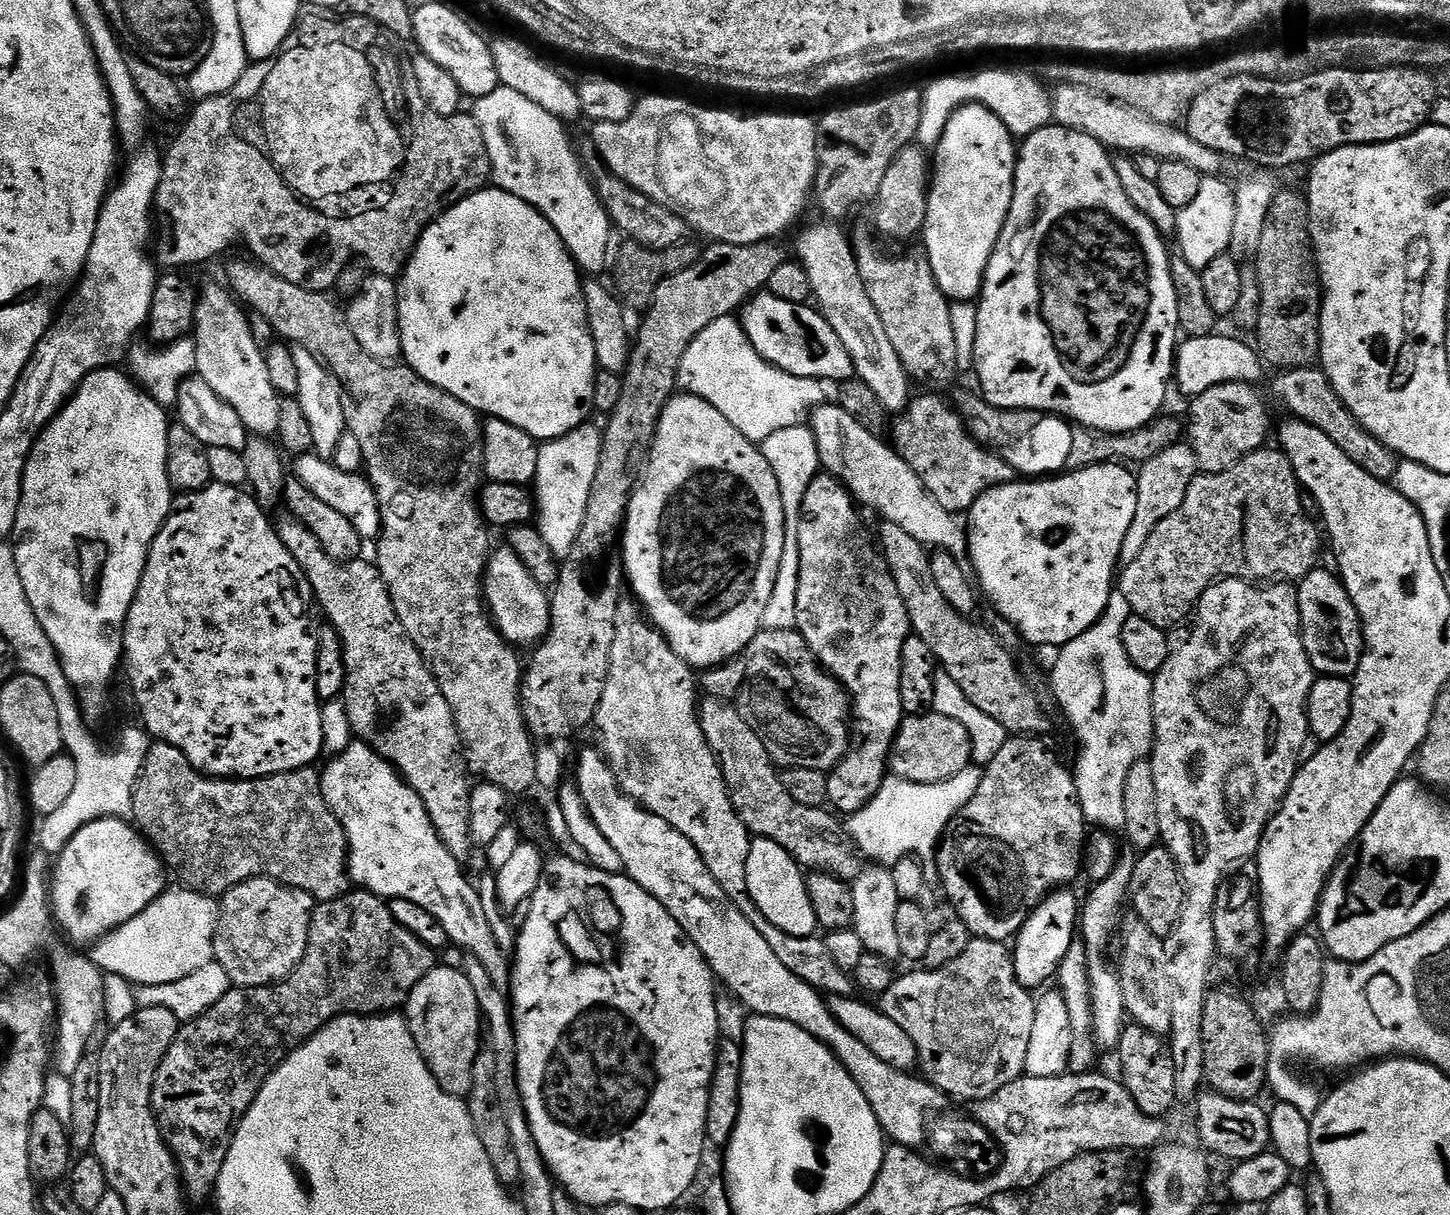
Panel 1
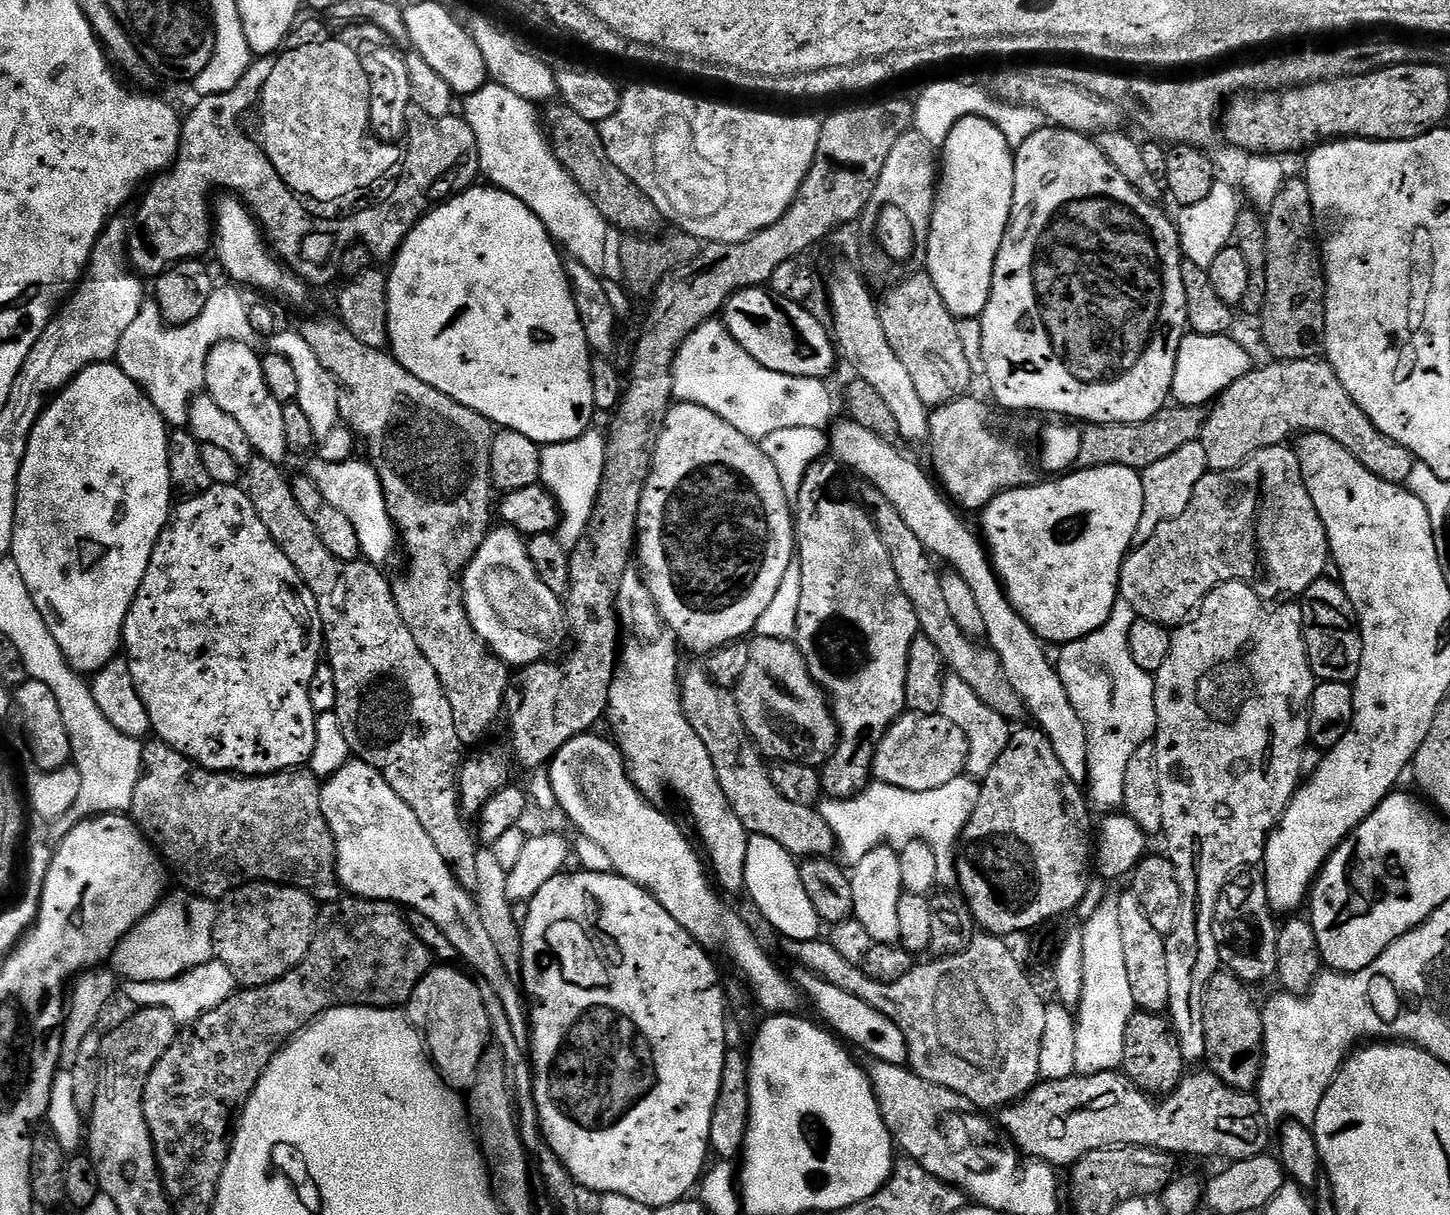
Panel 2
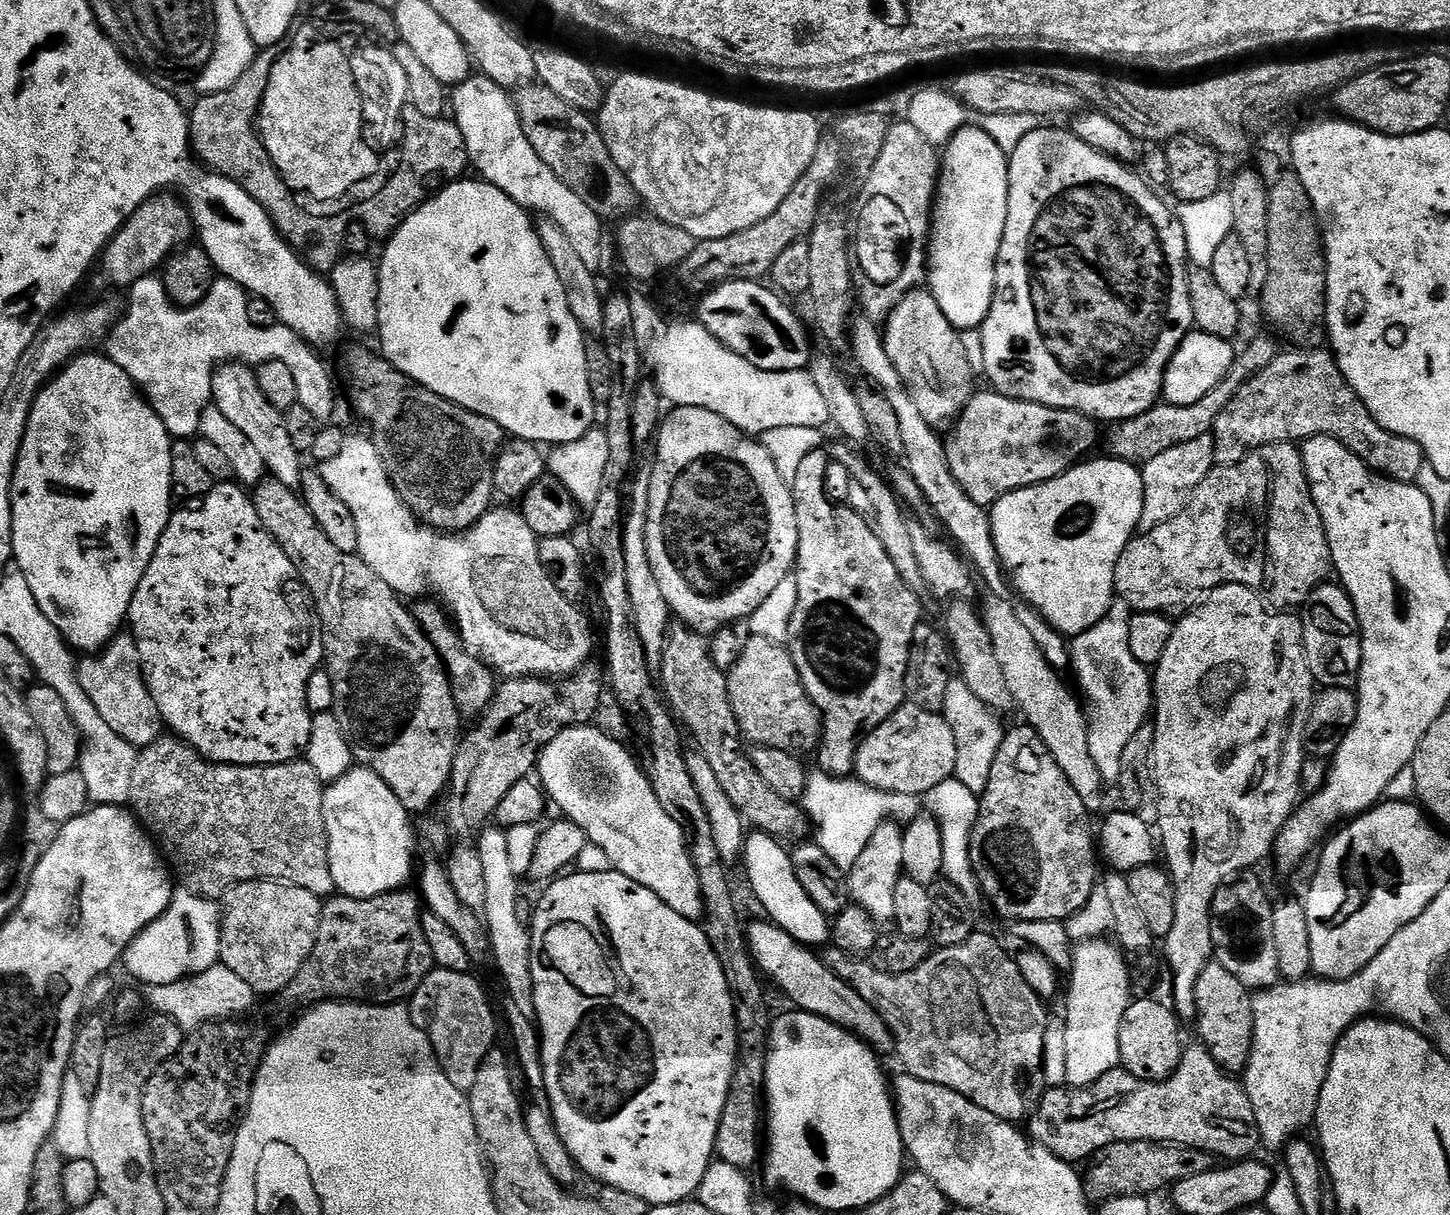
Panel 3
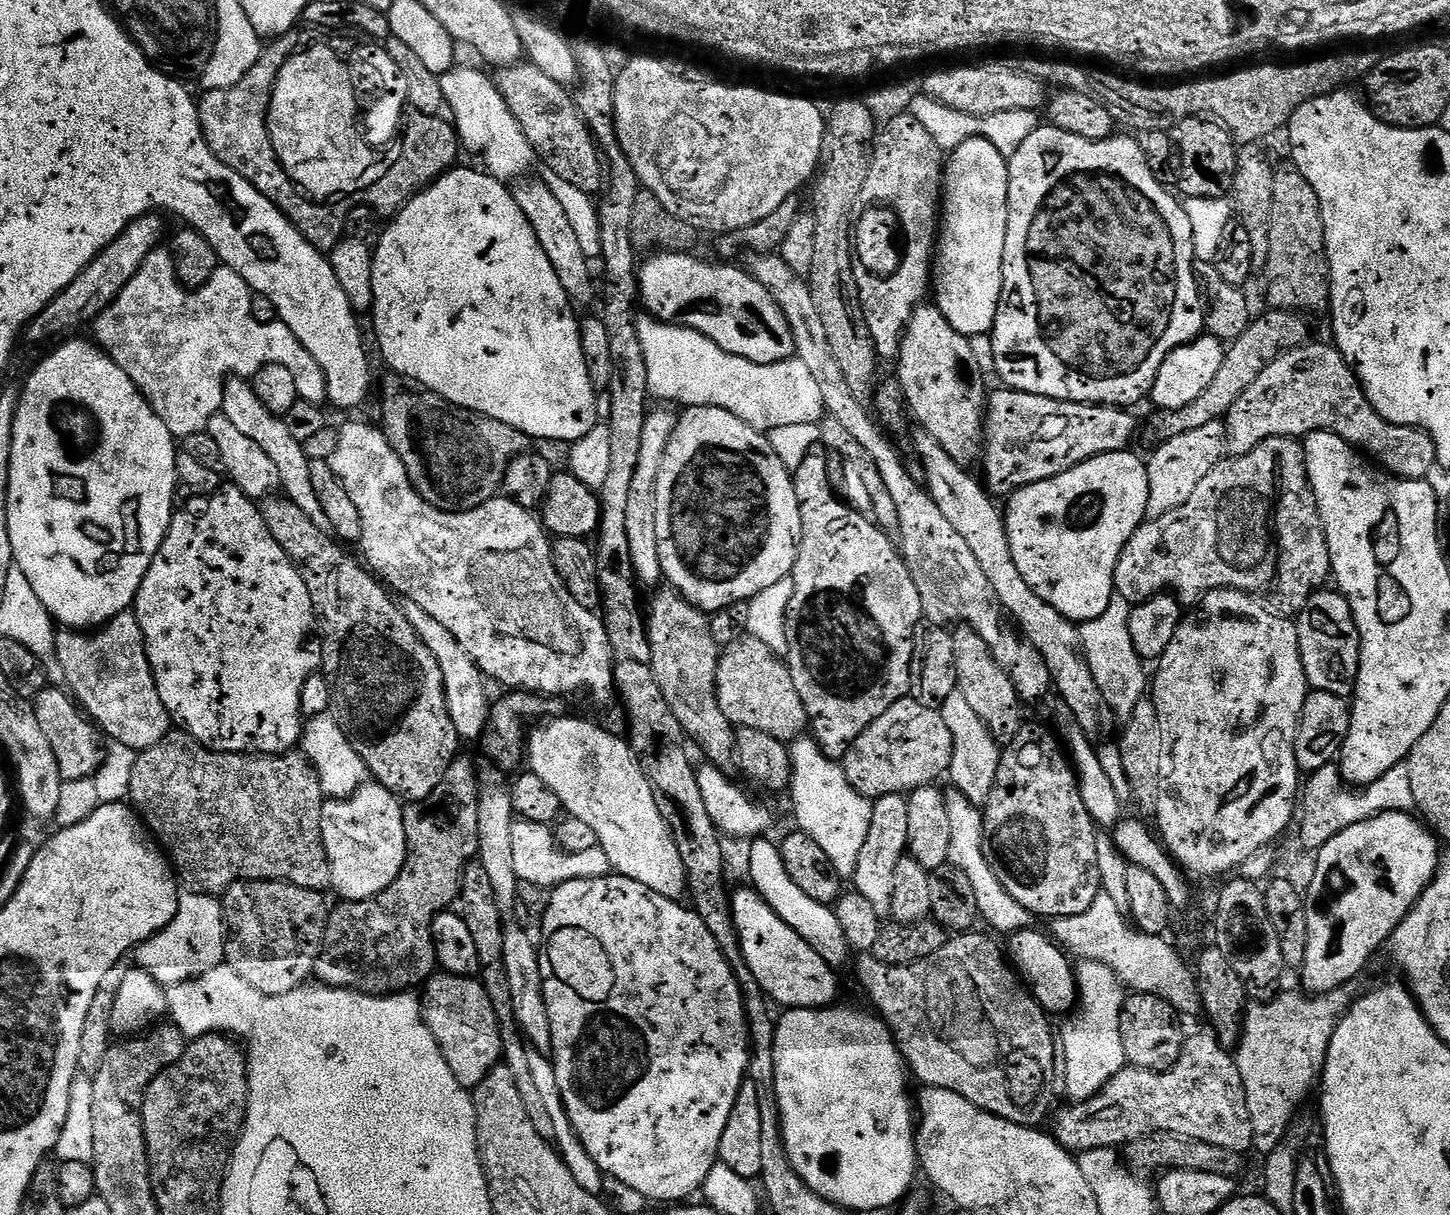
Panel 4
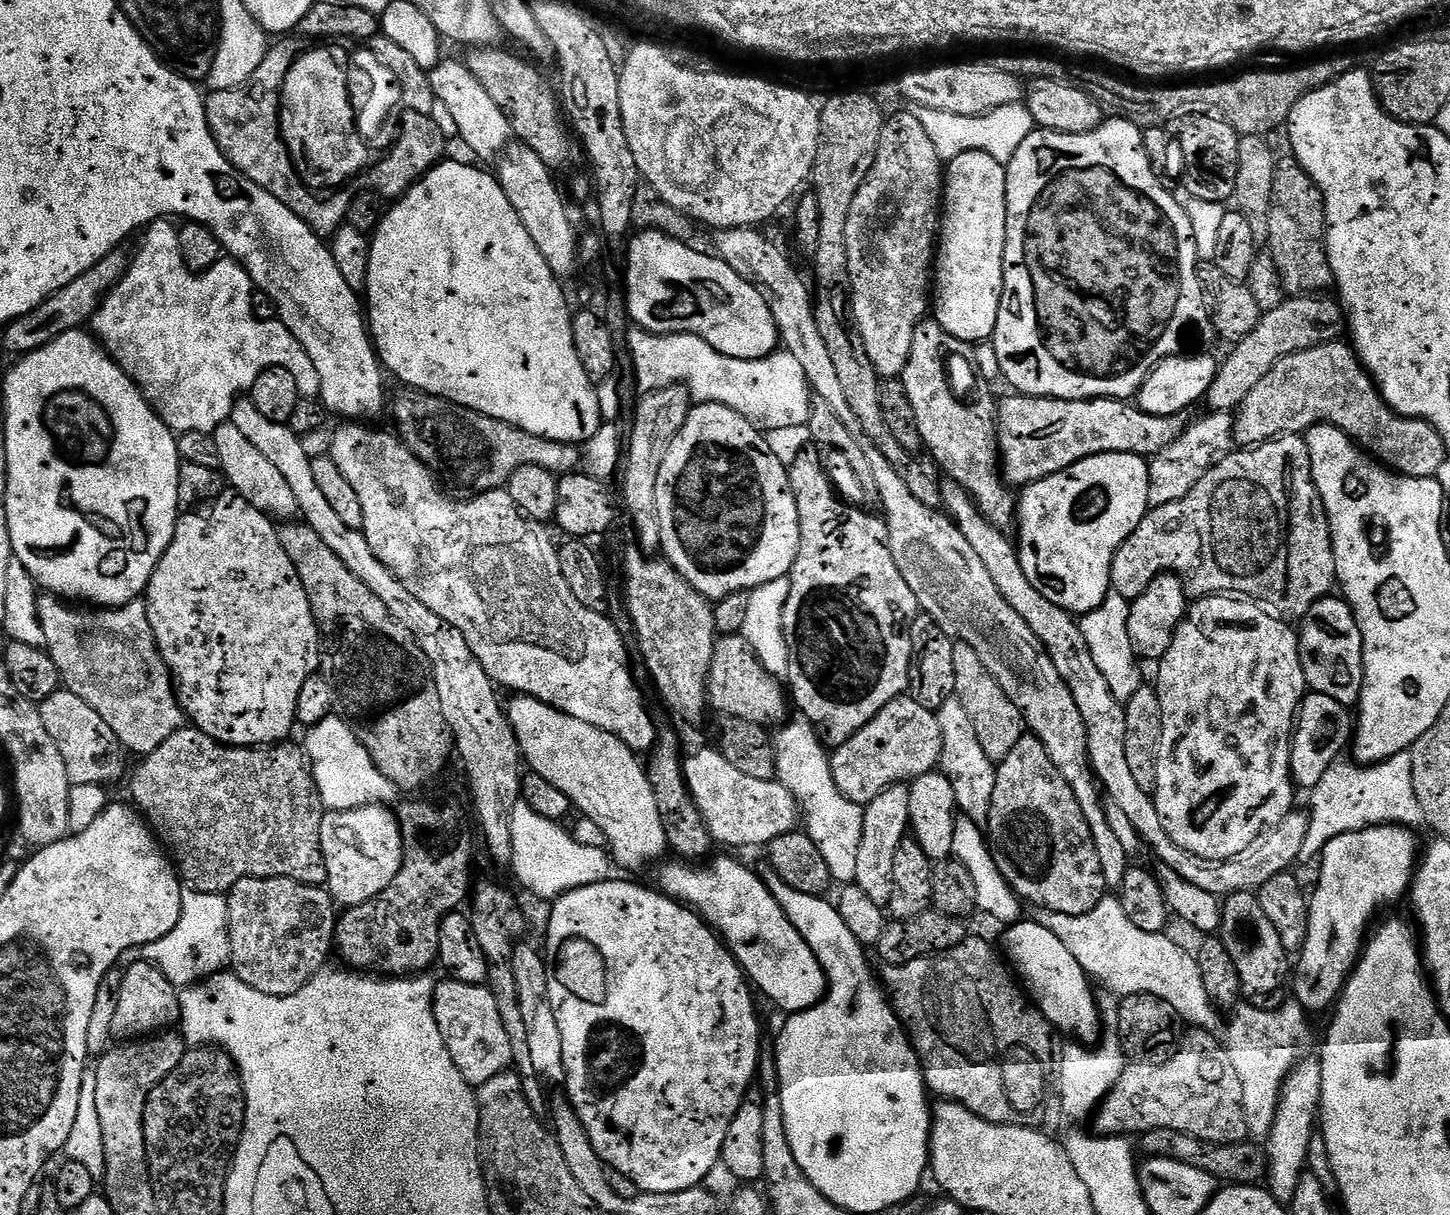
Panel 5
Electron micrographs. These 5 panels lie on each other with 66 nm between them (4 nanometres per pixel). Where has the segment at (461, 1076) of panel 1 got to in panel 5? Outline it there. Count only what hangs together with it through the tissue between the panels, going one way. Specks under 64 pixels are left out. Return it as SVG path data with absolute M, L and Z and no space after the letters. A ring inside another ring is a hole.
M444 978L435 985L432 1009L442 1042L446 1042L446 1050L450 1050L450 1058L454 1058L454 1066L458 1066L466 1083L479 1086L490 1082L490 1078L512 1064L510 1037L506 1035L506 1026L502 1026L494 994L490 994L487 986Z

